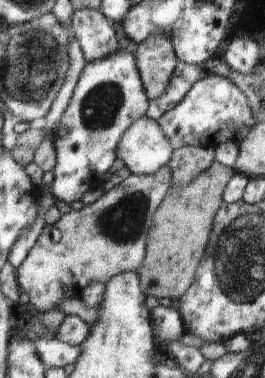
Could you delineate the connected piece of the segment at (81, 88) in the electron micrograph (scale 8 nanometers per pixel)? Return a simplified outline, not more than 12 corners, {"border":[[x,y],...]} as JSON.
{"border":[[136,56],[86,63],[54,135],[51,193],[101,188],[148,111]]}

